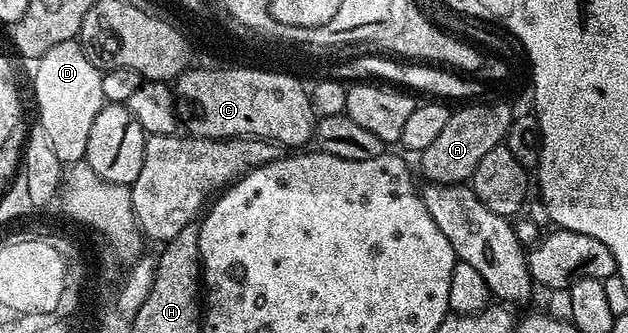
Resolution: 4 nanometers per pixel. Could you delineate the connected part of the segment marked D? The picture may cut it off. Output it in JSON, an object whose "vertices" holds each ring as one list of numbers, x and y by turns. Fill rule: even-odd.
{"vertices":[[80,40,64,41,51,51,47,51,42,57,36,58,37,70,33,73,33,97,37,100,36,120,47,131,51,141,51,147,61,160,62,166,72,167,84,162,87,151,87,134,91,131,91,123,95,123,95,115,107,104,103,95,102,70,96,61,92,61,89,54,85,52]]}

